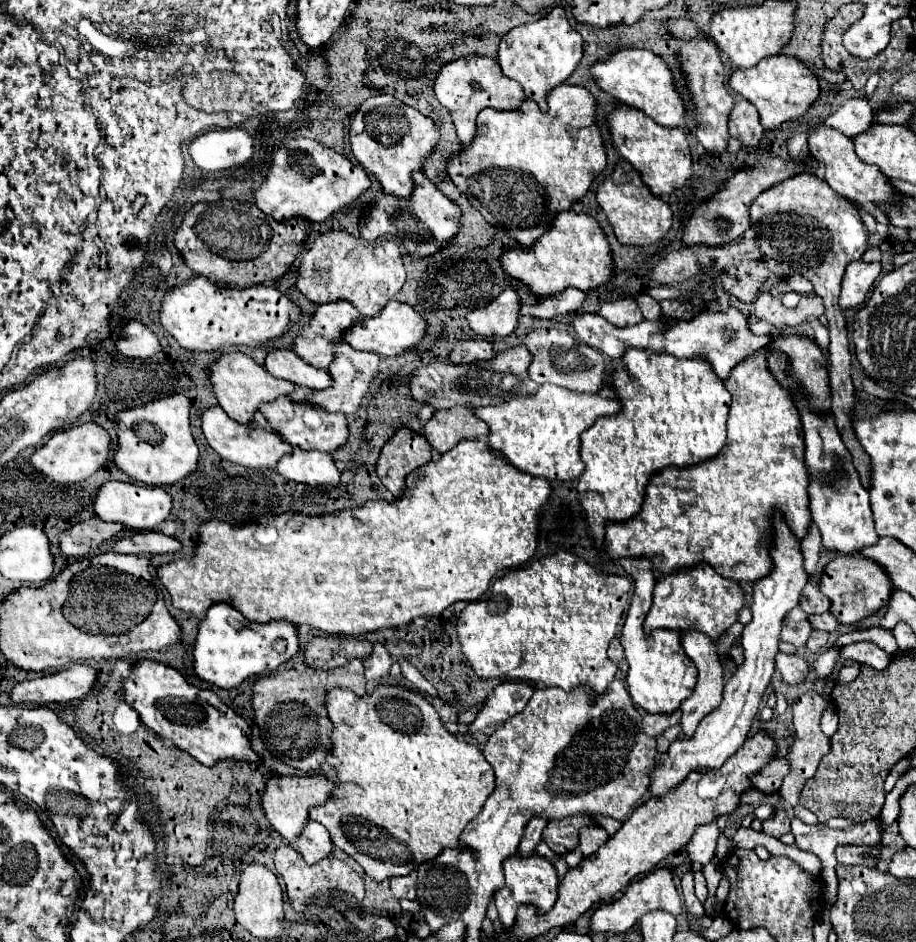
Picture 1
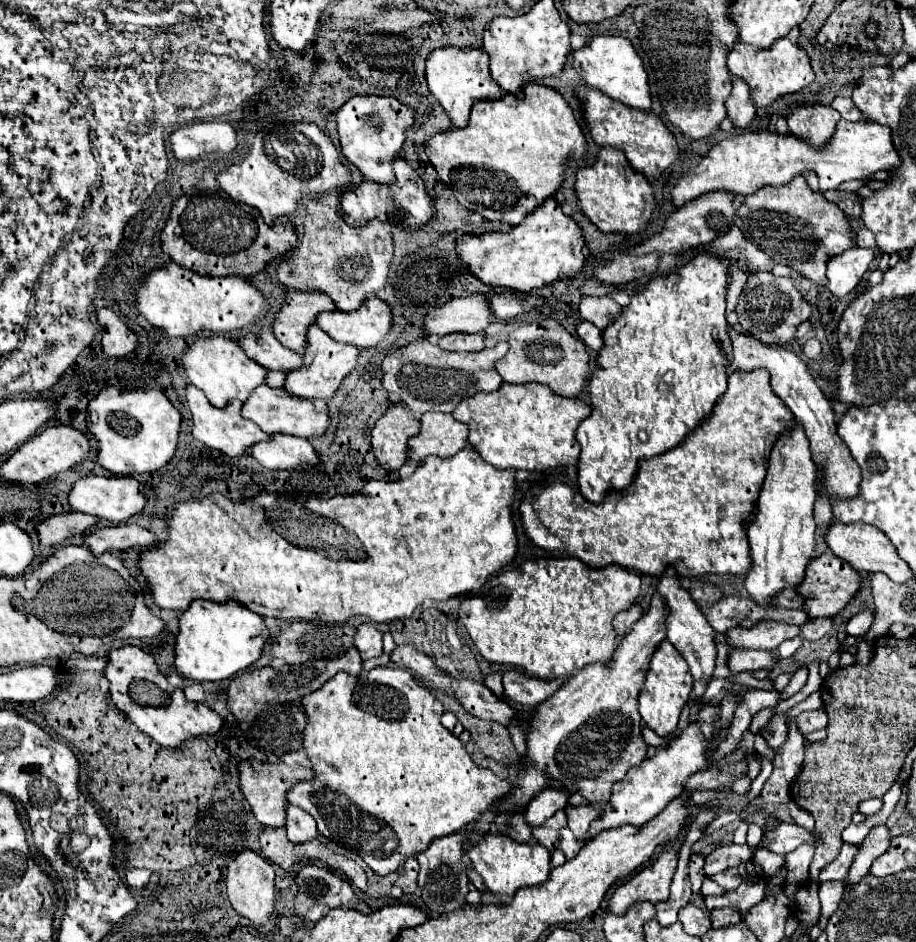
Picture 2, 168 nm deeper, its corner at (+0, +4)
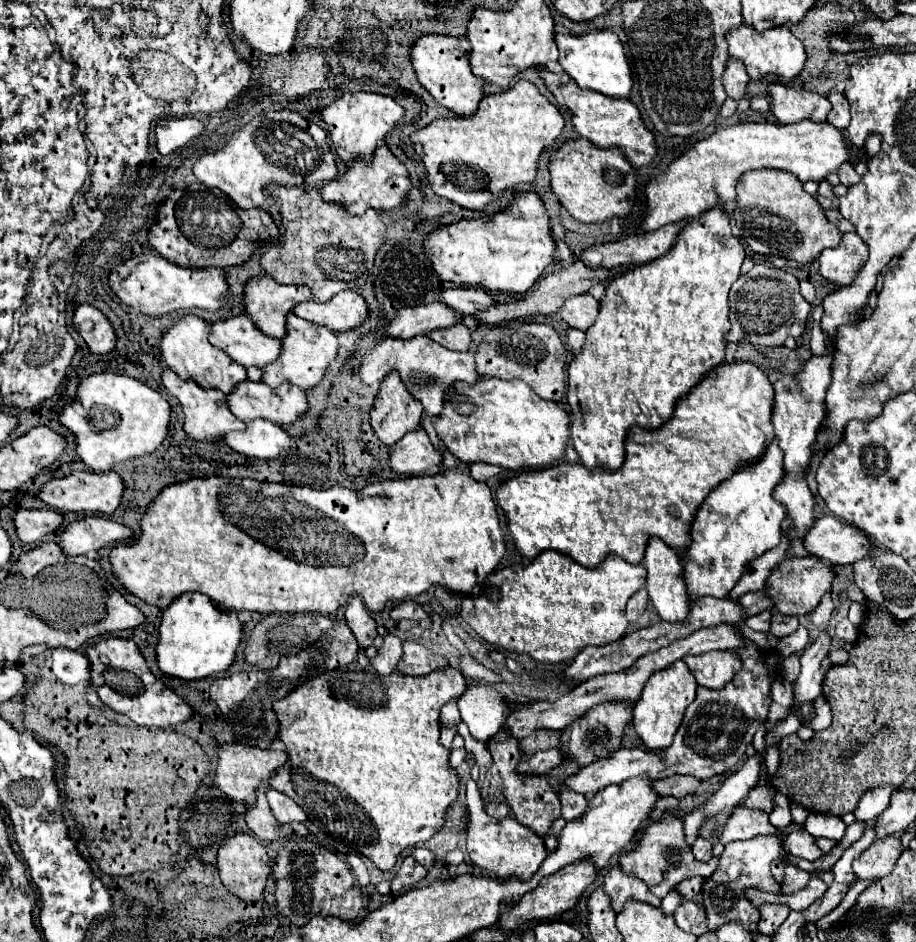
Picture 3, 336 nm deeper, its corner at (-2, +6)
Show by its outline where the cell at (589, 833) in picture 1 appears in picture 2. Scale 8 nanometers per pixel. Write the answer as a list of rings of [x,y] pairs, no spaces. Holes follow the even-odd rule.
[[[567,804],[565,806],[565,814],[567,814],[567,824],[569,824],[569,830],[579,838],[583,840],[587,836],[587,830],[589,830],[589,824],[599,816],[597,808],[593,804],[581,804],[581,806],[571,806]]]

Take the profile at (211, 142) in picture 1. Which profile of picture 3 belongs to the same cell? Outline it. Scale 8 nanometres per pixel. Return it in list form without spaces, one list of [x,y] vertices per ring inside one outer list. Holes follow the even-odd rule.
[[[163,118],[155,126],[157,148],[163,156],[169,156],[177,148],[189,144],[189,140],[201,136],[205,126],[197,118]]]

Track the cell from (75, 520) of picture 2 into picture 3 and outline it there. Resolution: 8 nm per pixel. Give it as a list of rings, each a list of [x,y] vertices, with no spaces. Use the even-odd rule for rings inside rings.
[[[43,508],[43,510],[19,510],[15,516],[17,536],[23,544],[37,544],[47,534],[53,534],[63,524],[65,516],[61,512]]]

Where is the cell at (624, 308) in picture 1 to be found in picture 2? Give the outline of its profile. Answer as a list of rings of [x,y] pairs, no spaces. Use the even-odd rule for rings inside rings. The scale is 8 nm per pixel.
[[[583,296],[577,306],[577,312],[581,320],[605,328],[619,316],[621,306],[609,296]]]

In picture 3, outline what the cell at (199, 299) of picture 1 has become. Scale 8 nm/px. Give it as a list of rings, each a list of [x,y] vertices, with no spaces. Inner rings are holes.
[[[147,252],[137,258],[127,260],[125,264],[119,264],[111,272],[109,284],[121,302],[125,302],[133,310],[153,316],[153,318],[173,314],[173,312],[179,314],[183,310],[195,310],[195,308],[219,312],[219,308],[223,308],[227,304],[227,298],[231,296],[229,282],[225,278],[223,270],[219,270],[219,268],[181,268],[181,266],[175,266],[173,262],[165,260],[157,252]]]

